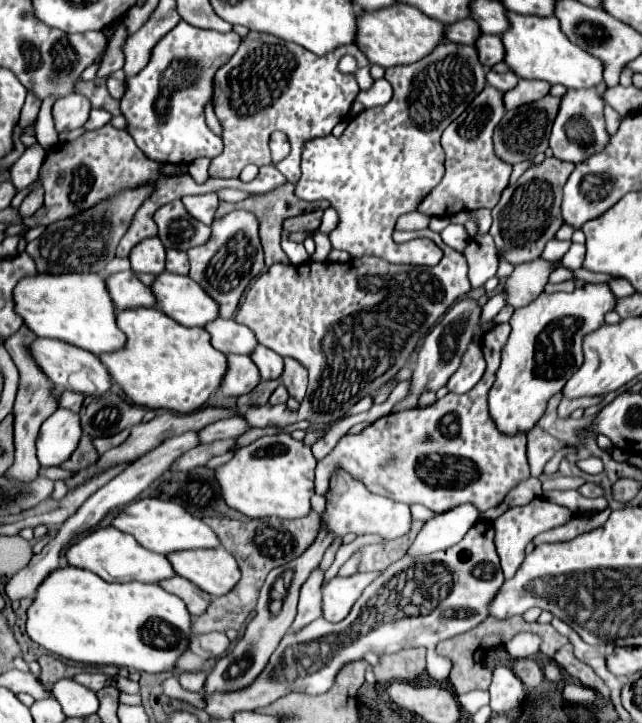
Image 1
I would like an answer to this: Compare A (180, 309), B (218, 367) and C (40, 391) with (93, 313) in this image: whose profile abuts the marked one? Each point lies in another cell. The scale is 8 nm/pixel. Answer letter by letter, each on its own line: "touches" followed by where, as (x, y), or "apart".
A: apart
B: touches (122, 332)
C: touches (31, 330)

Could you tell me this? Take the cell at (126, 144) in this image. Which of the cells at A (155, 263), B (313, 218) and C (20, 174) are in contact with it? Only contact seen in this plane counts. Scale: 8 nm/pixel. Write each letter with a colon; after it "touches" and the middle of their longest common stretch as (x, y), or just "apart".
A: touches (139, 242)
B: apart
C: touches (40, 167)

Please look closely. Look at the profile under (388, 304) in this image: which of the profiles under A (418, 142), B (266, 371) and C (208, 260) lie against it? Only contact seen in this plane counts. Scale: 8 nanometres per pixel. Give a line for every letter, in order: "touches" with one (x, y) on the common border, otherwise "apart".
A: touches (405, 263)
B: touches (272, 350)
C: touches (247, 287)

